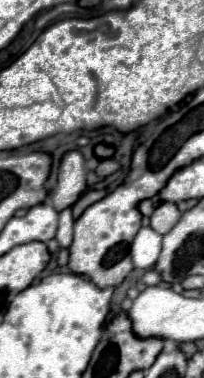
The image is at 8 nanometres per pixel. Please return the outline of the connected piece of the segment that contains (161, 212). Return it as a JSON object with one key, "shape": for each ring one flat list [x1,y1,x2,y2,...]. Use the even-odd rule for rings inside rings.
{"shape":[[160,203,160,205,154,209,152,217,150,217,150,227,152,227,156,233,164,235,166,231,170,231,170,229,174,227,174,223,178,221,178,217,180,217,180,211,178,211,176,203]]}

